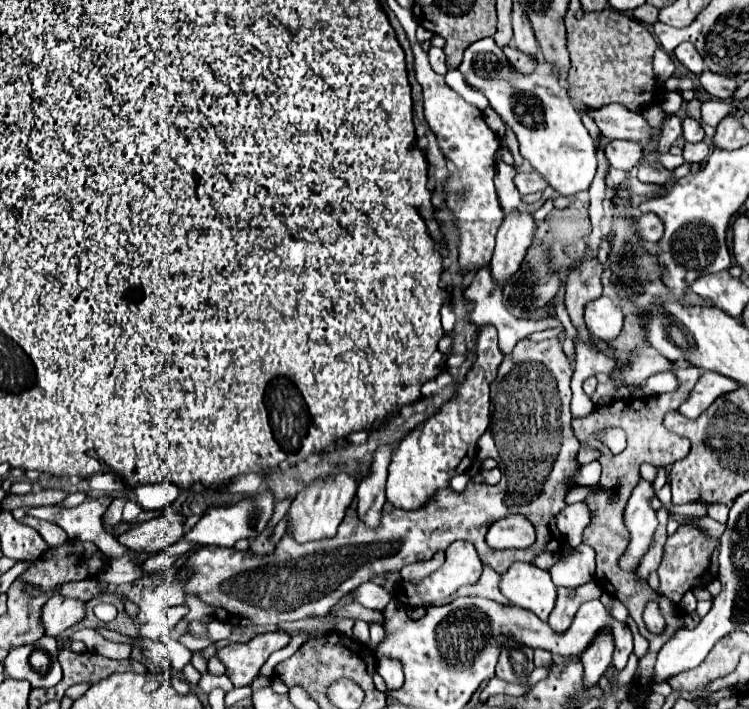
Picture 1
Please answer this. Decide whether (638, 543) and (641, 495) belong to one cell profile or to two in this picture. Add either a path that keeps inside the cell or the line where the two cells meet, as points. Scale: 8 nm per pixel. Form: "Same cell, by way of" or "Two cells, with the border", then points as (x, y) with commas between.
Same cell, by way of (639, 519)

